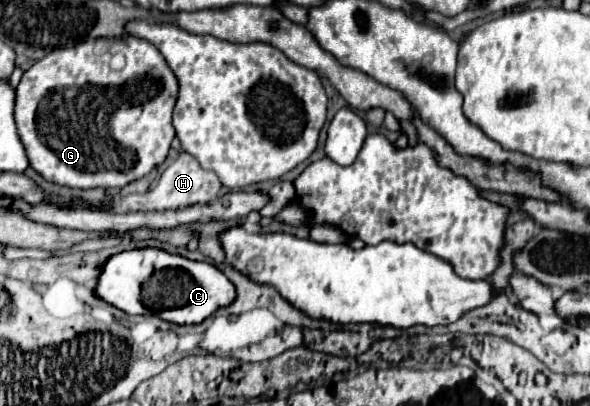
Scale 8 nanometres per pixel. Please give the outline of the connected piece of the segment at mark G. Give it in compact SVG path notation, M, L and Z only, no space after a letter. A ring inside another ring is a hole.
M120 37L120 39L102 39L104 43L88 41L78 43L76 47L56 49L48 53L44 59L34 63L24 75L16 89L16 127L20 141L26 149L30 165L48 181L66 185L66 187L78 187L78 189L94 189L94 187L124 187L146 173L150 173L154 167L158 167L170 149L170 143L174 139L174 127L172 127L172 109L178 99L178 79L168 67L162 53L146 39L140 37ZM122 53L126 59L126 65L122 69L112 69L110 61L112 55ZM140 77L146 77L148 83L136 85L132 99L128 101L122 95L122 85L134 85ZM54 91L64 91L62 101L52 101ZM102 93L102 101L94 99L94 95Z

